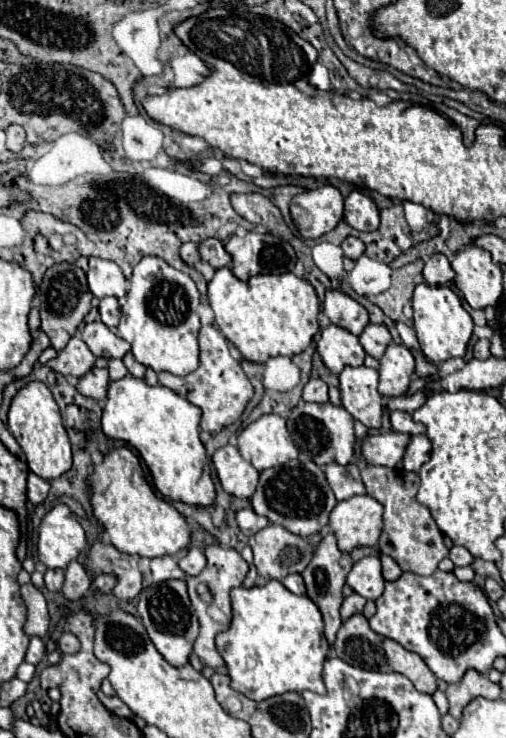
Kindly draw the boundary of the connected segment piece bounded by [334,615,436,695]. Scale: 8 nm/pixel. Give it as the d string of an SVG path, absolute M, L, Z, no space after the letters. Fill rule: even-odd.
M352 615L348 621L342 623L340 631L336 633L334 651L342 661L346 661L354 667L362 667L362 669L370 669L370 671L398 671L398 673L406 675L418 691L428 693L428 695L432 695L436 691L436 677L428 669L428 665L422 661L422 657L414 651L404 649L394 639L388 639L384 635L374 633L364 615Z

